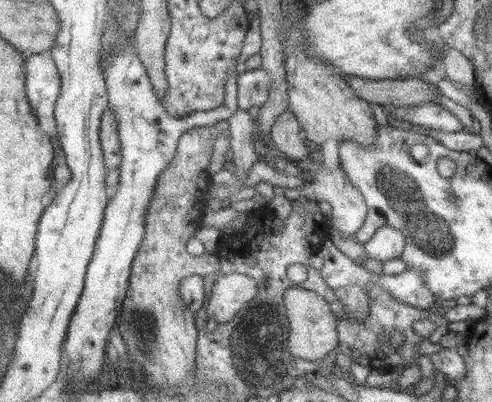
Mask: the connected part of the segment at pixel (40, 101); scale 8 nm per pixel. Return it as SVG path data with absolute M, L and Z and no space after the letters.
M30 53L26 57L26 94L29 95L30 103L33 105L38 119L42 119L42 129L46 135L58 137L58 124L55 116L55 107L62 92L62 77L58 64L53 56L42 55L42 53Z

